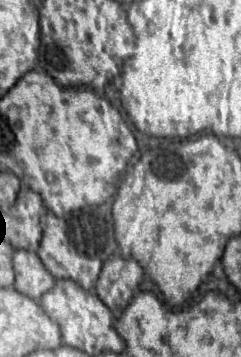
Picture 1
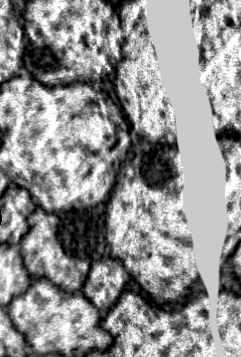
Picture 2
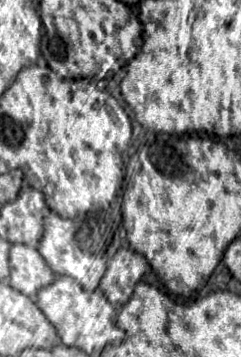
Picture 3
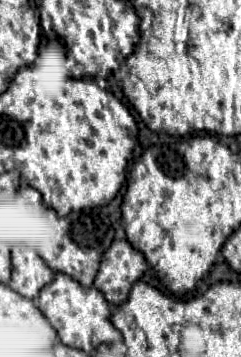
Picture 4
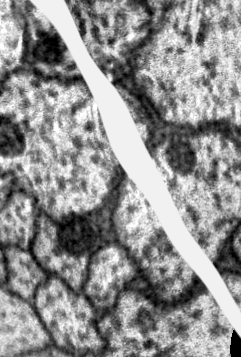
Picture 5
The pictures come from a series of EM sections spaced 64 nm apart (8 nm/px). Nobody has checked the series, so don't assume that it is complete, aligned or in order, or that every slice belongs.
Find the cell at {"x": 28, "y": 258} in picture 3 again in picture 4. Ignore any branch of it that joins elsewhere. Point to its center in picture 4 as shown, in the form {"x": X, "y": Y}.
{"x": 29, "y": 273}

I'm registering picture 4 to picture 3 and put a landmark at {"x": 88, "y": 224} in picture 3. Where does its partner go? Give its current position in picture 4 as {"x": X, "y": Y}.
{"x": 82, "y": 220}

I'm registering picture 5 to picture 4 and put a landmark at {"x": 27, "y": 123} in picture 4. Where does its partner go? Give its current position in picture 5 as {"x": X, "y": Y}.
{"x": 21, "y": 127}

